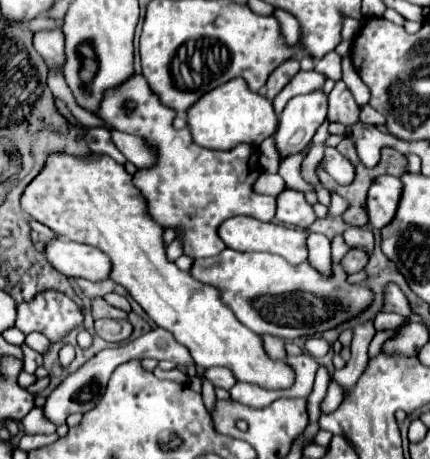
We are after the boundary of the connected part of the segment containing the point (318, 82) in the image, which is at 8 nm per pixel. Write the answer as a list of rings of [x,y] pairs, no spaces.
[[[300,70],[294,78],[282,89],[280,94],[274,98],[274,108],[280,114],[288,101],[296,95],[307,94],[321,88],[325,77],[315,70]]]

